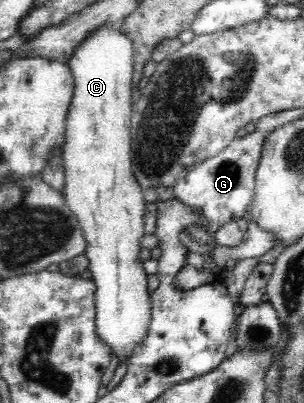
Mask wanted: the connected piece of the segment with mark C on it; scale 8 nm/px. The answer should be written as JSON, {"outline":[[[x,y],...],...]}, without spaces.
{"outline":[[[99,27],[92,35],[89,35],[78,47],[72,52],[73,56],[70,56],[68,66],[71,74],[74,78],[74,95],[70,102],[70,107],[67,118],[65,121],[65,142],[62,146],[62,159],[65,173],[65,186],[64,186],[64,199],[66,200],[66,206],[71,210],[73,215],[77,217],[79,221],[79,227],[81,232],[85,236],[85,252],[83,255],[87,257],[87,269],[91,272],[93,285],[95,285],[95,324],[97,339],[101,340],[101,343],[109,347],[111,356],[114,355],[118,359],[118,365],[122,363],[128,364],[132,354],[140,347],[142,340],[146,336],[148,331],[148,324],[150,323],[150,294],[147,289],[147,274],[143,269],[143,261],[139,259],[139,253],[141,252],[143,245],[143,235],[146,234],[144,231],[144,214],[145,214],[145,203],[144,191],[138,182],[134,179],[132,171],[132,136],[131,136],[131,123],[132,123],[132,75],[133,75],[133,45],[129,37],[125,35],[125,32],[121,32],[119,27]]]}

